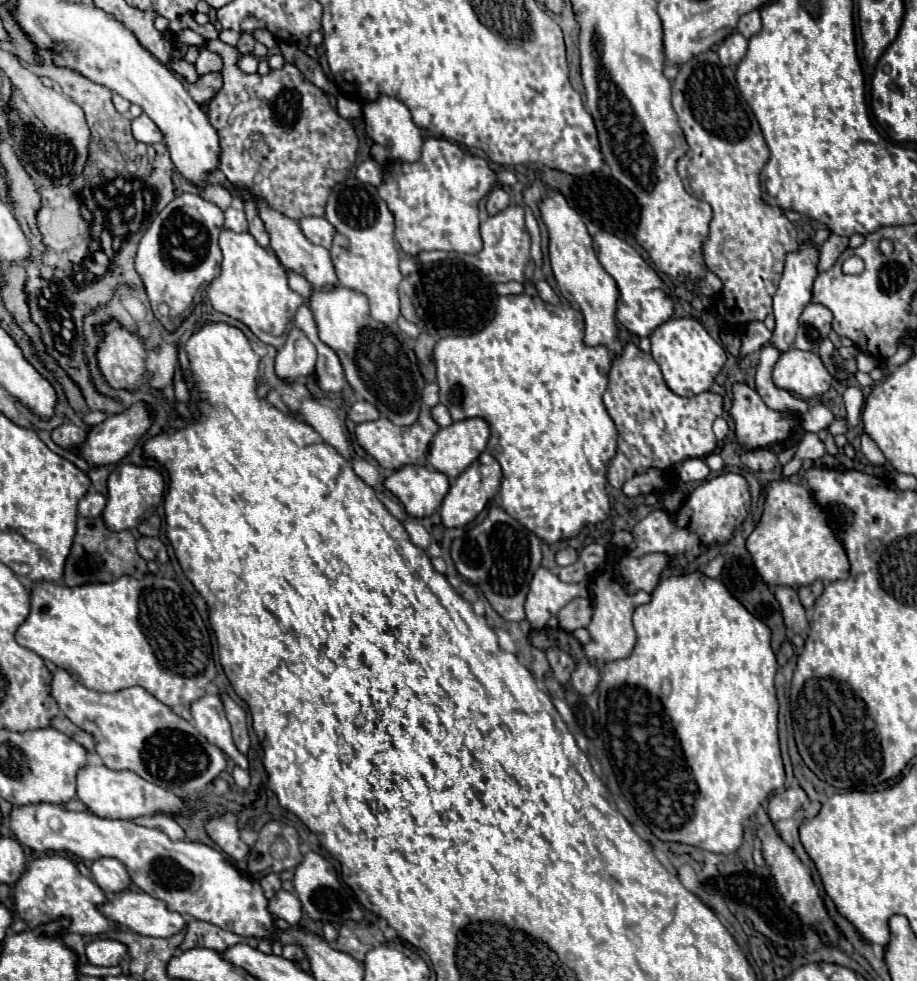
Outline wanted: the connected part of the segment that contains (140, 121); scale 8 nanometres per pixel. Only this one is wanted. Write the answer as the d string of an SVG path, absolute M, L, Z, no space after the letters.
M145 113L131 119L131 129L133 129L133 137L137 141L143 141L143 143L159 143L159 141L163 141L161 131L155 127L155 123Z

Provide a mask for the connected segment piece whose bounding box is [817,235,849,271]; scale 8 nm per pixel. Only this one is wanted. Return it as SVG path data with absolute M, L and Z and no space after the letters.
M831 235L823 245L821 245L821 257L819 257L819 271L827 271L835 265L837 257L847 249L849 239L847 237L839 237L839 235Z

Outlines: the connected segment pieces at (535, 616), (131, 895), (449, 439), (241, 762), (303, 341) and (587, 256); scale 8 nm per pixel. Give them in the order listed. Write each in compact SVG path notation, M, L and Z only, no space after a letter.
M539 567L531 579L527 601L525 601L527 621L531 623L533 629L541 629L547 625L547 621L553 615L557 615L557 611L567 601L571 601L575 597L591 597L587 581L569 585L569 583L563 583L549 569Z
M121 891L121 893L113 893L111 897L107 897L105 903L99 905L99 911L113 923L123 925L135 933L141 935L149 935L149 937L171 937L175 933L179 933L185 927L185 919L179 913L173 913L167 909L167 905L143 891Z
M481 417L455 421L439 429L429 447L429 465L447 477L461 475L485 449L489 425Z
M207 693L201 699L191 703L191 715L195 721L197 731L209 741L215 743L225 755L229 755L241 769L247 769L247 757L239 755L235 751L233 739L231 739L231 725L227 721L223 699L219 693Z
M293 327L287 335L287 343L277 351L275 373L279 379L293 383L301 377L313 375L315 359L317 351L313 343L307 339L307 335L303 335L303 331Z
M549 189L545 197L539 201L541 219L549 231L549 261L553 275L557 279L561 295L569 303L577 303L585 317L585 343L587 345L607 345L613 353L621 351L621 341L617 339L617 321L615 321L615 305L617 305L617 285L613 277L601 267L593 239L581 219L581 215L567 203L559 189Z

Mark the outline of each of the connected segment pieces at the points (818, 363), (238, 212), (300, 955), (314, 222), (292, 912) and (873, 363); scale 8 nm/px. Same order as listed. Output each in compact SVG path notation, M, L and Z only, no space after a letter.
M791 347L779 355L773 367L773 381L781 389L811 399L823 395L831 387L833 377L819 355L807 355L807 351Z
M229 207L225 213L225 227L235 231L235 233L243 233L249 231L249 223L245 219L245 211L239 207Z
M289 943L283 947L283 957L289 959L289 961L303 961L305 959L305 951L301 945L295 945L295 943Z
M307 217L307 219L301 219L299 225L301 225L303 235L305 235L311 243L321 245L321 247L325 247L325 249L331 247L335 229L333 229L331 223L327 223L323 217Z
M277 891L271 899L269 899L269 913L273 917L281 917L285 921L289 921L291 925L297 925L301 921L301 903L293 893L287 891Z
M863 351L857 355L857 369L859 369L859 371L863 371L863 373L871 373L871 369L877 367L877 365L879 365L879 361L877 361L875 357L871 357L871 355L863 353Z

